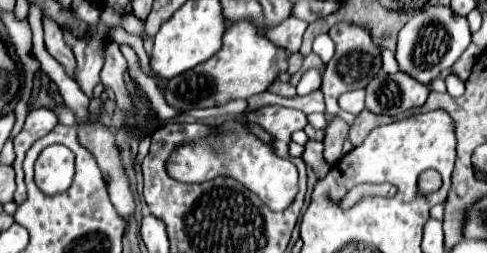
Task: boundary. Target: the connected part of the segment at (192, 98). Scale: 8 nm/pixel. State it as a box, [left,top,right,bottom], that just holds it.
[163,22,289,110]

